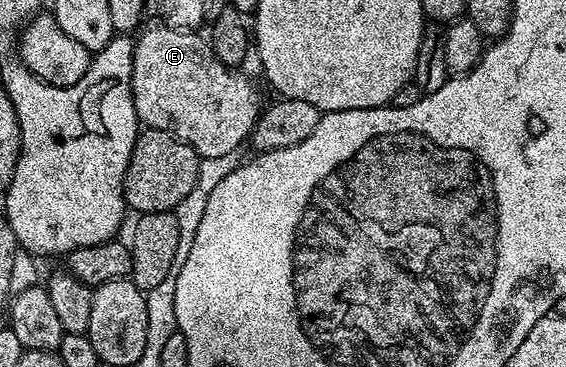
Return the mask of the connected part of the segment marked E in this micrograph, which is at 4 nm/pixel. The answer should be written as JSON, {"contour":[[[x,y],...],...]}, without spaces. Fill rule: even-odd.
{"contour":[[[157,25],[152,27],[145,33],[141,39],[135,40],[136,48],[134,49],[134,65],[132,66],[132,100],[134,101],[134,109],[136,110],[137,120],[145,128],[165,131],[166,134],[173,135],[174,138],[180,139],[184,143],[190,144],[197,152],[201,159],[225,156],[231,150],[238,150],[245,146],[246,140],[251,136],[252,130],[256,127],[256,118],[260,116],[262,110],[262,102],[256,96],[256,91],[252,88],[252,83],[243,75],[243,70],[228,67],[222,61],[218,61],[218,57],[214,53],[211,43],[203,34],[197,33],[195,30],[179,31],[176,27],[166,27]]]}

